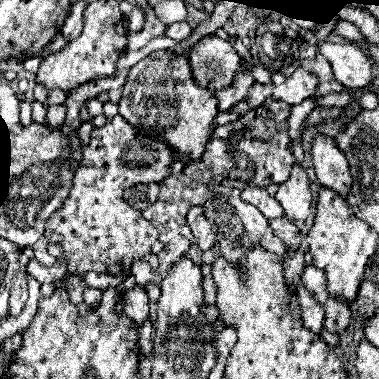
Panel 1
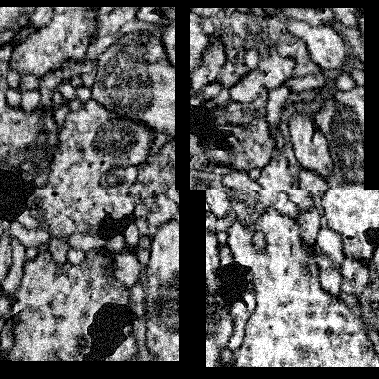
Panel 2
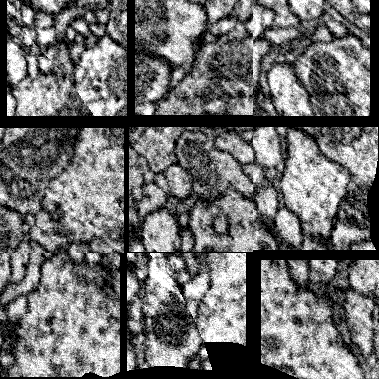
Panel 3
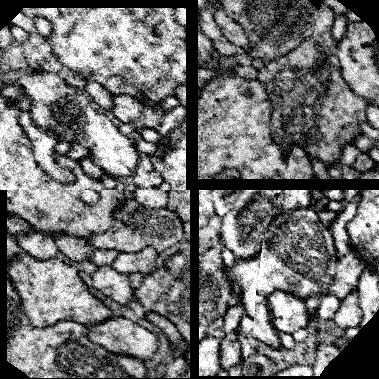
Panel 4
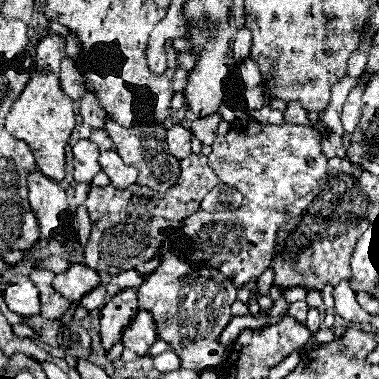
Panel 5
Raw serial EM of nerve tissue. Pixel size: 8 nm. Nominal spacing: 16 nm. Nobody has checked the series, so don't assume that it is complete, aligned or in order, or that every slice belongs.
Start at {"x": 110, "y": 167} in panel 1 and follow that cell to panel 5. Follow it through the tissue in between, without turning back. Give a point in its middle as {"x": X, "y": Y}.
{"x": 267, "y": 164}

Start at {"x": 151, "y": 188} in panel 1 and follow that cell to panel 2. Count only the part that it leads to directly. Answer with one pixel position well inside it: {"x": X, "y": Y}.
{"x": 120, "y": 181}

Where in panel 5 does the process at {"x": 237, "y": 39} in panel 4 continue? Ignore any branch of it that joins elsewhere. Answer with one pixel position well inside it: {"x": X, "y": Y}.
{"x": 350, "y": 114}

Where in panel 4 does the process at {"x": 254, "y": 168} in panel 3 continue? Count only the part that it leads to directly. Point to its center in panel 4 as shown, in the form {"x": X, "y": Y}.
{"x": 106, "y": 257}

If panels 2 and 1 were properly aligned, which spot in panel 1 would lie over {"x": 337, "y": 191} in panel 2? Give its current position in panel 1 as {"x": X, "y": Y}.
{"x": 323, "y": 228}

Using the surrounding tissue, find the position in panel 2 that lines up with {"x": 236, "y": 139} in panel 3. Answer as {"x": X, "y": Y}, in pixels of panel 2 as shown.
{"x": 244, "y": 177}

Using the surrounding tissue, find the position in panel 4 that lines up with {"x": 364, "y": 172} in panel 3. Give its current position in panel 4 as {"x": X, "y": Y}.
{"x": 26, "y": 338}

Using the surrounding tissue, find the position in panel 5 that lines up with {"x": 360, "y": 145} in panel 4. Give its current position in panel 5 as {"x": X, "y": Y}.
{"x": 311, "y": 296}

